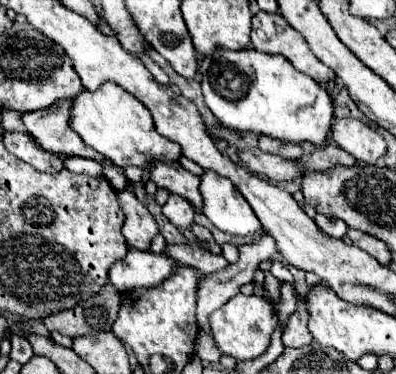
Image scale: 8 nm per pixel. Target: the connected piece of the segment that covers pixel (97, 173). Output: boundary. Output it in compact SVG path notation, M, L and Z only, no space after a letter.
M79 156L67 157L64 167L71 172L87 174L91 177L103 177L103 168L100 163Z

